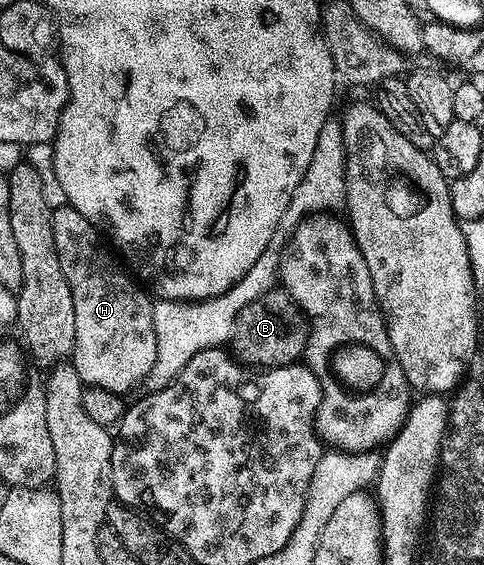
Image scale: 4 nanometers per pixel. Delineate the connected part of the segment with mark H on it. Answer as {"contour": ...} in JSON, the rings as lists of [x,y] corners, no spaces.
{"contour":[[[65,202],[59,204],[59,208],[57,205],[52,211],[52,234],[56,238],[56,250],[60,254],[64,278],[68,278],[68,286],[72,290],[72,306],[76,310],[76,342],[72,353],[74,369],[76,374],[80,374],[83,385],[126,394],[129,388],[145,381],[156,362],[156,326],[152,322],[155,301],[150,300],[151,293],[119,263],[103,233],[92,222],[88,222],[80,210]]]}

